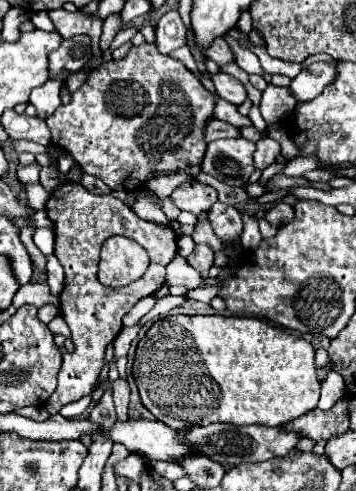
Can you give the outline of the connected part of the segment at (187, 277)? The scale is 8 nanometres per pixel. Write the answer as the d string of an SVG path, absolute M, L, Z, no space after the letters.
M175 256L171 264L167 264L167 286L185 286L185 288L199 288L199 286L209 286L215 284L215 278L203 278L199 272L195 272L183 256Z

